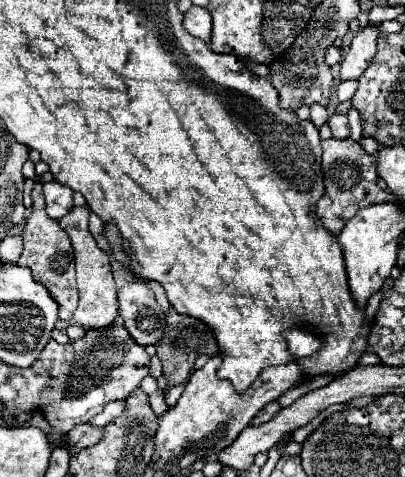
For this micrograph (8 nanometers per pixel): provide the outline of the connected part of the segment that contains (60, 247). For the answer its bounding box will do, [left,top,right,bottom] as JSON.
[18,184,78,320]

